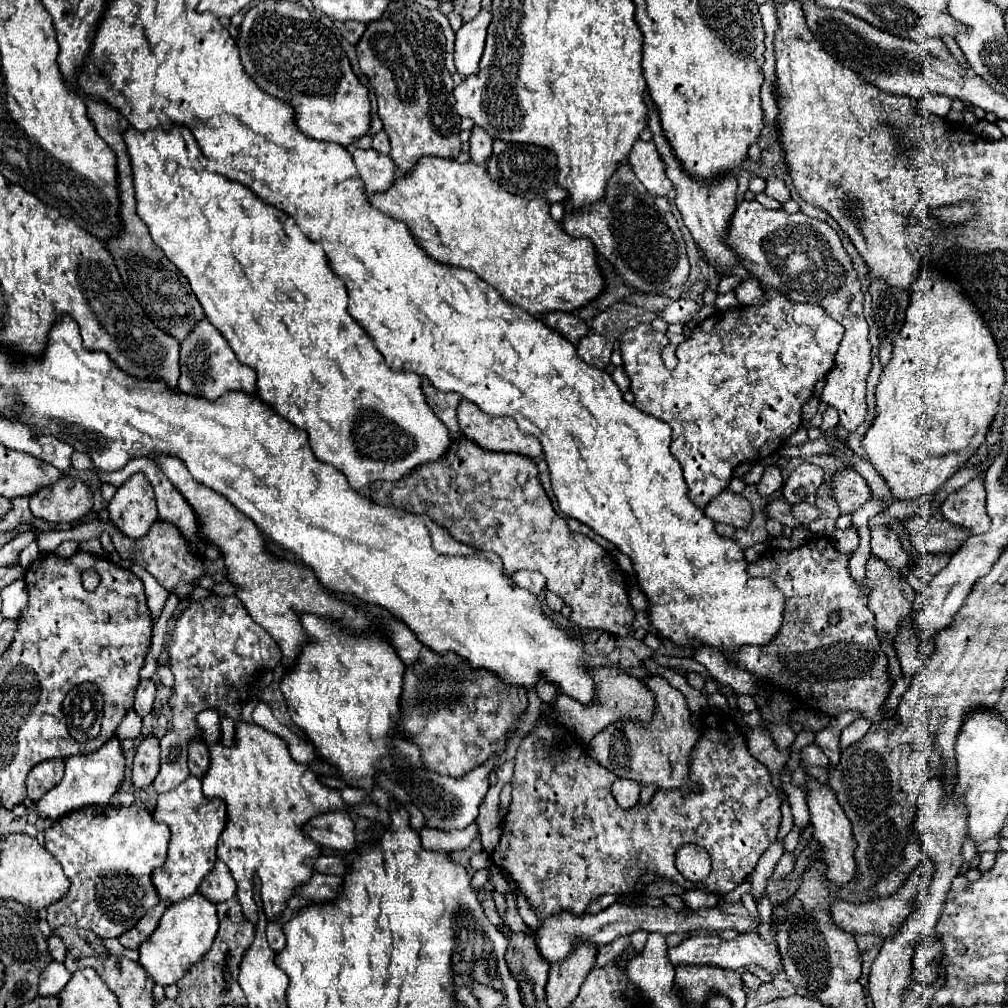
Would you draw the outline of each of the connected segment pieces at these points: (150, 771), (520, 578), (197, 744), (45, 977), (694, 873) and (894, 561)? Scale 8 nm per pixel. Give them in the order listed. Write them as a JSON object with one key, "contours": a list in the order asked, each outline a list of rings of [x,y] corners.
{"contours":[[[[146,737],[134,755],[132,765],[132,785],[136,789],[146,789],[152,785],[160,771],[160,747],[156,737]]],[[[516,571],[512,575],[512,581],[518,587],[522,587],[522,589],[534,593],[534,595],[540,595],[544,591],[544,587],[546,587],[546,581],[538,571]]],[[[192,739],[192,743],[188,743],[188,767],[190,767],[190,773],[196,775],[196,777],[202,777],[208,769],[208,763],[210,763],[210,755],[208,755],[208,749],[206,745],[200,741],[200,739]]],[[[48,963],[48,967],[42,971],[40,975],[40,987],[38,987],[38,995],[40,997],[56,997],[62,987],[70,981],[70,973],[64,967],[64,963]]],[[[684,845],[676,851],[676,867],[688,881],[702,881],[710,875],[710,857],[700,845]]],[[[876,525],[870,529],[870,545],[874,555],[878,555],[882,561],[890,563],[892,567],[906,567],[908,565],[908,555],[906,551],[902,551],[898,535],[894,531],[890,531],[886,525]]]]}

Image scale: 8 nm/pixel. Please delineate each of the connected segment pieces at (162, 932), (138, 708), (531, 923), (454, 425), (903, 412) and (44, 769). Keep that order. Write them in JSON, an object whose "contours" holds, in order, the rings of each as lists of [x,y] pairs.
{"contours":[[[[194,893],[192,897],[170,905],[160,923],[158,929],[138,947],[140,959],[138,963],[144,967],[144,971],[152,977],[154,983],[166,987],[166,985],[176,985],[186,971],[198,963],[212,947],[214,935],[218,931],[218,917],[216,917],[216,905],[210,903],[208,899],[200,897]]],[[[150,679],[140,681],[138,689],[136,689],[136,701],[134,701],[134,711],[144,717],[152,711],[152,703],[154,703],[154,695],[156,695],[156,683]]],[[[520,892],[516,894],[516,897],[518,912],[522,917],[523,921],[529,928],[538,927],[538,925],[540,925],[540,920],[536,916],[535,912],[531,909],[530,904],[526,897]]],[[[422,379],[422,391],[426,395],[428,405],[436,413],[436,417],[450,429],[452,435],[458,437],[460,427],[458,427],[458,419],[456,419],[456,407],[460,403],[460,395],[436,391],[436,387],[432,387],[432,383],[428,383],[428,379]]],[[[928,269],[922,279],[912,285],[912,291],[906,323],[894,337],[892,359],[876,385],[876,417],[862,437],[862,447],[872,467],[888,483],[892,497],[896,501],[918,503],[920,507],[914,517],[928,517],[932,515],[934,495],[986,441],[990,425],[998,413],[1004,369],[990,331],[956,283],[948,283],[938,271]]],[[[48,759],[38,763],[26,779],[28,797],[36,803],[44,793],[48,793],[54,785],[58,785],[64,777],[64,759]]]]}

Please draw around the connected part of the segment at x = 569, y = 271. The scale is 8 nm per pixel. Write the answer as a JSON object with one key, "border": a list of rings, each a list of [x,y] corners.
{"border":[[[422,157],[420,161],[416,161],[416,165],[414,165],[414,169],[410,173],[398,173],[398,177],[394,179],[394,183],[392,183],[392,187],[388,191],[380,191],[376,195],[370,195],[370,203],[378,211],[382,211],[384,215],[394,217],[398,221],[404,221],[408,225],[410,233],[414,235],[416,243],[424,249],[424,253],[428,253],[428,257],[436,259],[438,263],[450,265],[450,267],[462,267],[462,269],[474,271],[480,279],[488,281],[488,285],[498,289],[508,303],[522,307],[530,315],[540,315],[540,313],[546,313],[546,311],[568,311],[570,313],[570,311],[586,305],[594,297],[598,297],[600,291],[604,289],[604,281],[602,281],[600,269],[596,265],[596,251],[592,249],[592,243],[588,239],[574,239],[574,237],[566,235],[564,229],[560,227],[560,223],[550,217],[550,203],[544,203],[544,199],[528,201],[528,199],[516,197],[516,195],[508,193],[506,189],[502,189],[496,181],[492,181],[492,177],[488,175],[484,165],[478,165],[478,163],[472,163],[472,161],[458,163],[456,159],[442,159],[442,157]]]}

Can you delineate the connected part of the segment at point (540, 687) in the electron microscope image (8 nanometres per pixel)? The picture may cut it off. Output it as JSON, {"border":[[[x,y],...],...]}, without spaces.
{"border":[[[539,677],[536,685],[536,691],[539,698],[546,704],[552,703],[557,693],[555,686],[546,681],[543,677]]]}

